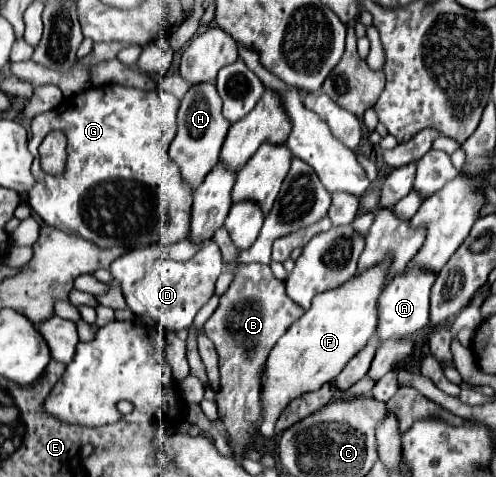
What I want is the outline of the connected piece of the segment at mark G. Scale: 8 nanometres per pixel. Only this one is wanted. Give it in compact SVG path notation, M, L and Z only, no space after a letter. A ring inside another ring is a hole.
M101 85L85 89L73 97L67 97L59 107L39 113L31 121L29 151L33 153L33 173L37 185L29 191L31 209L51 227L79 235L93 241L99 247L147 247L149 243L179 243L189 233L191 219L191 189L183 185L179 167L169 159L169 145L173 141L173 127L177 127L179 99L153 89L141 91L123 85ZM59 129L67 135L67 161L63 175L43 173L39 165L39 145L51 133Z

